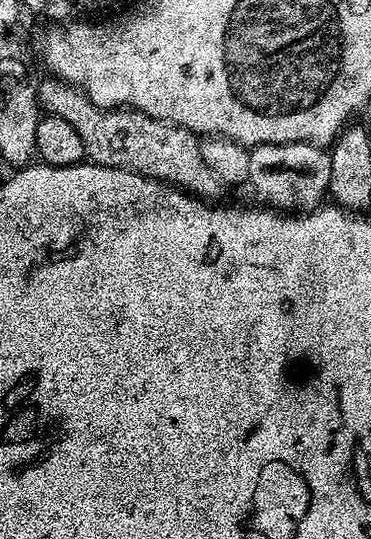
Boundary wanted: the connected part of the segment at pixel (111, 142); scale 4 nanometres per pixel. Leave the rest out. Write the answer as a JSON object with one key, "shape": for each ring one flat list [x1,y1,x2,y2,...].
{"shape":[[59,78,47,79,38,84,41,109,47,115,66,118,66,122,78,130,85,157,91,163,137,172,151,180,159,180,162,184,171,184,190,196,212,198,208,196,215,194,216,187,221,187,220,177,211,173,206,162,202,162,197,133,147,116,144,112,137,112,135,108,100,108,90,103,79,88,73,88]]}

